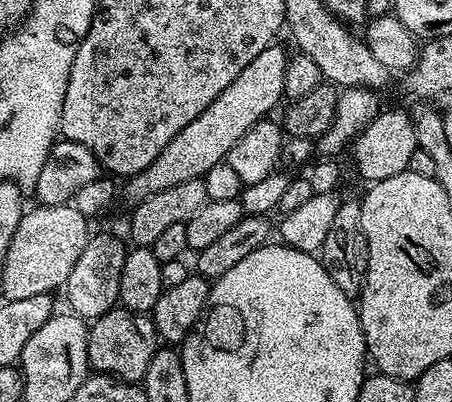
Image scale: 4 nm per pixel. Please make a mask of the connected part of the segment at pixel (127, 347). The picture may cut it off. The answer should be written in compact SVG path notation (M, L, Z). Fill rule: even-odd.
M117 306L106 314L95 317L88 329L88 362L97 373L115 376L117 380L129 382L143 381L146 366L150 366L150 358L154 358L158 347L156 327L152 324L151 315L142 312L131 312L129 308Z

